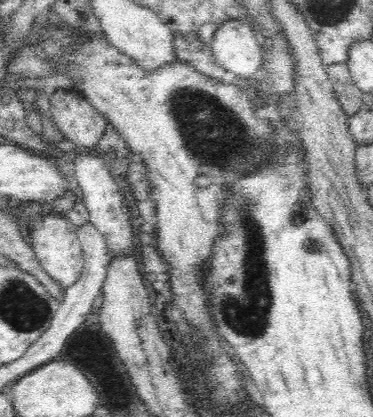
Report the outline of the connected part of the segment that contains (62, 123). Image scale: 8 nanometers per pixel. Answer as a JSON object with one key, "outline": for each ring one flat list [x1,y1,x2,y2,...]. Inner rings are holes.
{"outline":[[59,89,50,100,50,117,65,139,97,150,98,141,105,132,106,118,96,111,88,98,78,90]]}

